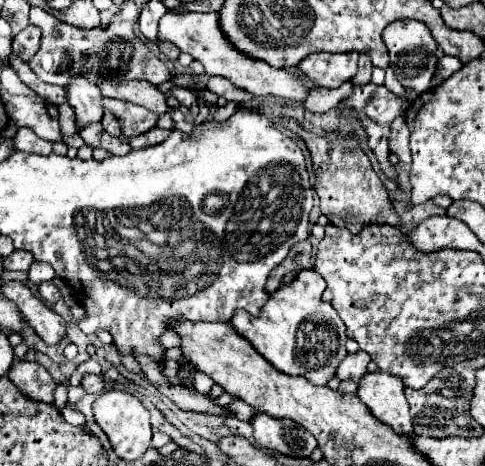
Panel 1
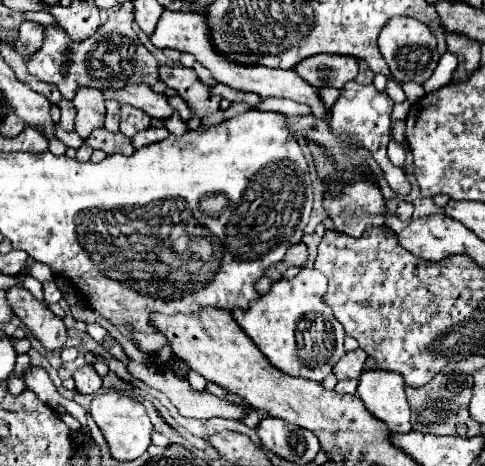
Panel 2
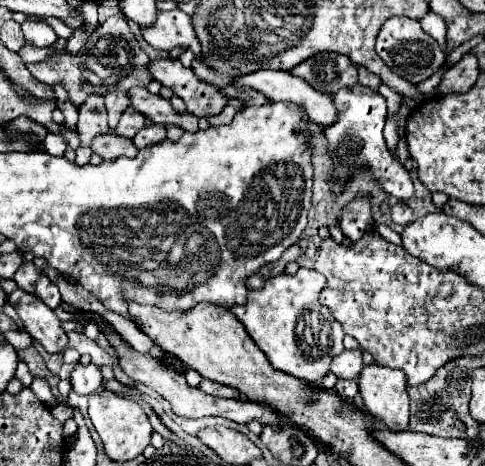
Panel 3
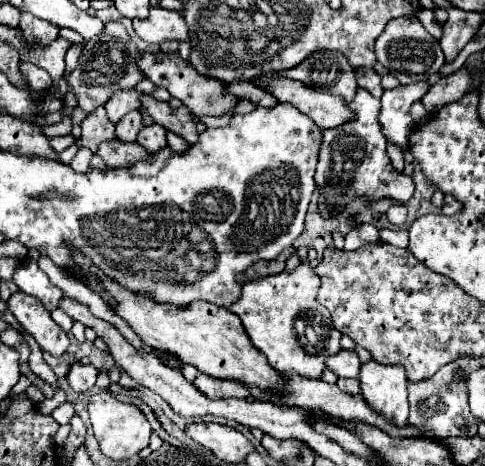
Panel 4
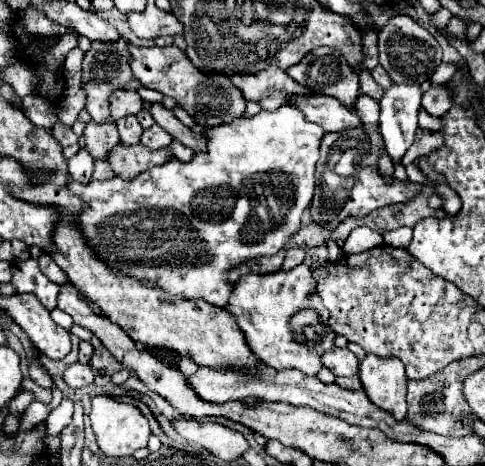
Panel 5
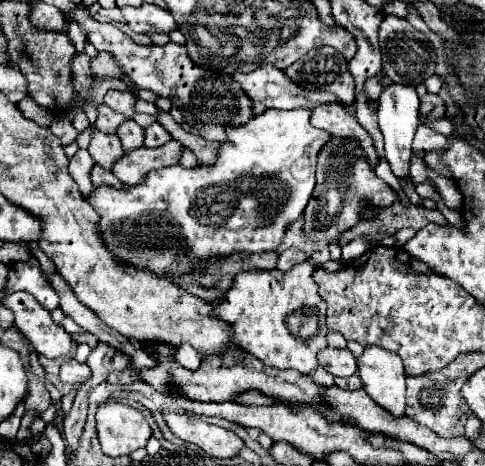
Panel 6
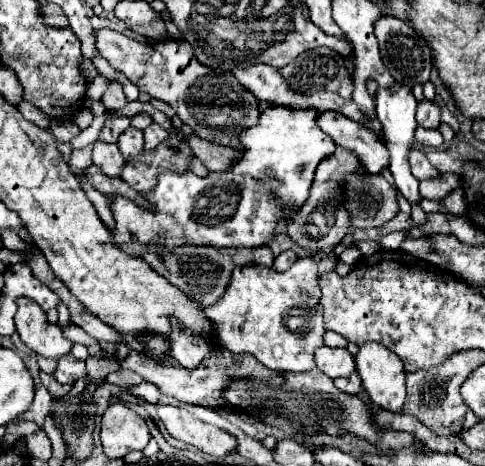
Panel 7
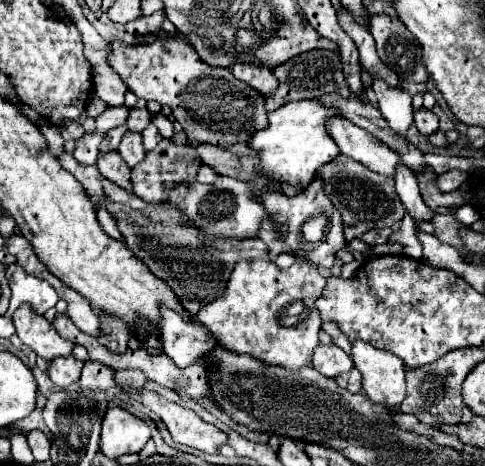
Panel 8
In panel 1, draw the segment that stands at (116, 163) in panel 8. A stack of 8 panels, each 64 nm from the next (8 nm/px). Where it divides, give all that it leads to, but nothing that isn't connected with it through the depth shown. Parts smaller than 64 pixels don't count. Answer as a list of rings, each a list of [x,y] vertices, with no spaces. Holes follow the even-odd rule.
[[[74,76],[68,86],[68,102],[76,112],[76,130],[84,128],[84,124],[100,122],[104,116],[104,106],[100,104],[102,94],[96,84],[82,76]]]

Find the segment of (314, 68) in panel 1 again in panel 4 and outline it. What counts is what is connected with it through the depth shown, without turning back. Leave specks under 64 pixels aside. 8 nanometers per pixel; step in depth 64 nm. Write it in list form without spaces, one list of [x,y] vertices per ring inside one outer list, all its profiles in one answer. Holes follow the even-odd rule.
[[[320,50],[302,60],[296,68],[284,72],[288,78],[302,82],[308,88],[316,88],[318,92],[328,92],[340,96],[344,102],[356,96],[356,72],[348,64],[342,52]]]

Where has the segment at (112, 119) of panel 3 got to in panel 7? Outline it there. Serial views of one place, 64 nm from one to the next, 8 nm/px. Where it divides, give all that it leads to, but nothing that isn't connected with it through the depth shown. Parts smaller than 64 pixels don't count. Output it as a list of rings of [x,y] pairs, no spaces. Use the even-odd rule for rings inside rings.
[[[108,80],[108,88],[102,94],[102,102],[106,108],[122,108],[128,104],[128,100],[122,92],[122,84],[118,80]]]

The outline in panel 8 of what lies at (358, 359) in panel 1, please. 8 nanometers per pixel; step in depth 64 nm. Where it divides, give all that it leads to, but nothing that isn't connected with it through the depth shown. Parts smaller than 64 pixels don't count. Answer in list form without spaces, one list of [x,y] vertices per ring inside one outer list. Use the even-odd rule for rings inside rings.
[[[330,344],[330,346],[318,346],[314,350],[312,368],[316,368],[320,374],[324,374],[328,378],[336,378],[338,374],[350,372],[354,368],[354,362],[344,350]]]

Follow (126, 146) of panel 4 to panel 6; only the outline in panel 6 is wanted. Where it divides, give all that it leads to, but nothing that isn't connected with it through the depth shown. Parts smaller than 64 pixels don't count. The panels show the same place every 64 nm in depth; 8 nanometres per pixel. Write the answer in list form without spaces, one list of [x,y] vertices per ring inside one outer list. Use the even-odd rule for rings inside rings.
[[[168,140],[168,144],[160,146],[160,148],[138,148],[132,150],[128,154],[124,154],[116,164],[114,164],[114,174],[124,182],[124,184],[140,184],[140,180],[144,180],[144,176],[156,168],[162,166],[172,166],[180,162],[184,146],[178,140]]]

